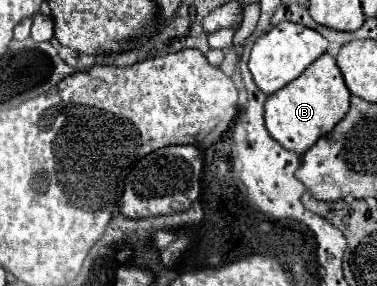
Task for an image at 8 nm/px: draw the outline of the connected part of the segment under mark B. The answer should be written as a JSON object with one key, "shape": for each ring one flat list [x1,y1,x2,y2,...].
{"shape":[[324,53,298,79,266,99,266,129,288,151,304,155,320,137,332,131,350,109,350,91,336,61]]}

